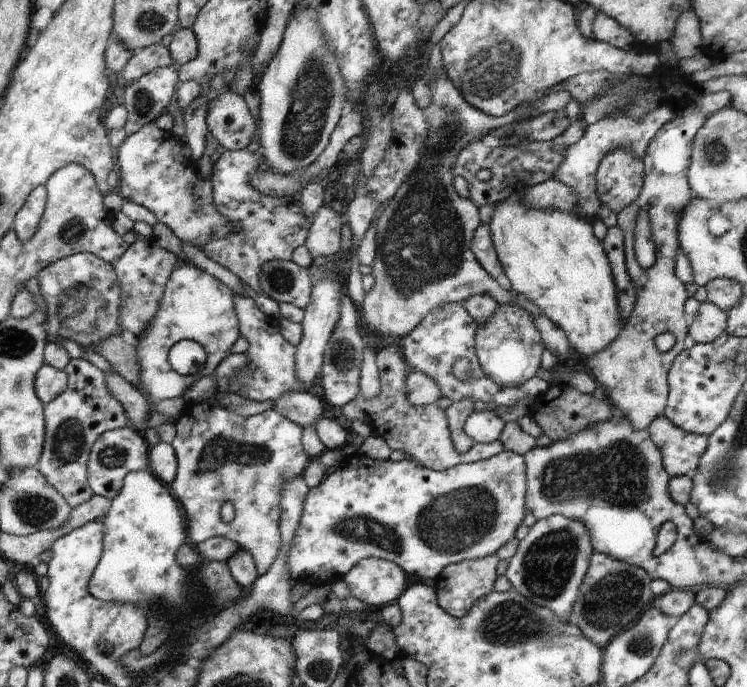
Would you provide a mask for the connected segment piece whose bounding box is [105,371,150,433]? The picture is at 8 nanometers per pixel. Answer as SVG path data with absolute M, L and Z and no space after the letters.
M116 371L105 374L105 383L114 398L125 408L130 426L143 433L150 412L147 398Z

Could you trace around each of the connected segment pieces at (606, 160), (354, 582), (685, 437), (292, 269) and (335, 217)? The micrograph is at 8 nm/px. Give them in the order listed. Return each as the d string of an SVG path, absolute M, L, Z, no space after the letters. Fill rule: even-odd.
M617 148L601 159L595 189L602 205L618 214L638 198L643 187L644 165L640 157Z
M368 557L359 560L343 578L351 595L366 606L395 603L407 589L406 573L397 564Z
M663 414L657 416L646 429L650 433L652 442L661 452L664 468L671 477L694 474L698 468L699 457L707 450L709 436L686 432L683 428L672 424Z
M268 261L259 270L261 292L278 303L292 303L304 310L314 282L307 268L294 261Z
M324 203L313 218L305 245L311 254L332 256L341 248L342 216Z

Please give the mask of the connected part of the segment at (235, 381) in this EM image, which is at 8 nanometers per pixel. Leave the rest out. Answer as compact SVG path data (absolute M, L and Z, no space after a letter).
M234 293L233 303L240 334L248 340L248 349L244 353L247 356L247 365L229 380L229 392L248 400L273 401L285 392L303 391L295 371L296 347L282 336L278 324L270 315L262 312L248 295Z

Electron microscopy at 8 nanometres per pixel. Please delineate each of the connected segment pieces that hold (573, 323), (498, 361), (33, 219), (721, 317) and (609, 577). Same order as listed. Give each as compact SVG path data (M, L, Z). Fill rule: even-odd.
M513 191L513 193L507 197L504 201L498 201L490 206L494 206L490 215L489 229L491 230L492 240L494 243L495 251L498 255L498 260L503 266L506 276L511 282L512 288L515 293L523 294L528 300L531 300L542 310L544 316L548 317L555 325L558 325L560 330L565 332L568 337L569 343L580 354L584 354L589 359L594 353L600 352L603 348L606 348L607 344L610 344L617 334L623 329L624 323L621 322L621 314L618 310L617 298L615 293L615 284L608 262L606 253L603 251L601 241L599 241L592 231L592 225L590 225L584 218L581 218L580 214L571 211L559 211L551 208L528 208L523 203L522 192Z
M498 305L487 321L477 323L475 353L482 370L503 387L519 385L536 376L542 353L546 350L533 316L518 305Z
M45 186L36 187L26 199L24 206L16 214L13 226L16 236L25 243L37 231L40 219L47 207L47 190Z
M710 301L700 303L698 312L689 322L689 334L696 343L711 343L727 327L727 312Z
M593 552L569 620L578 625L586 638L604 649L611 638L630 628L652 606L655 596L650 590L651 580L643 568Z

